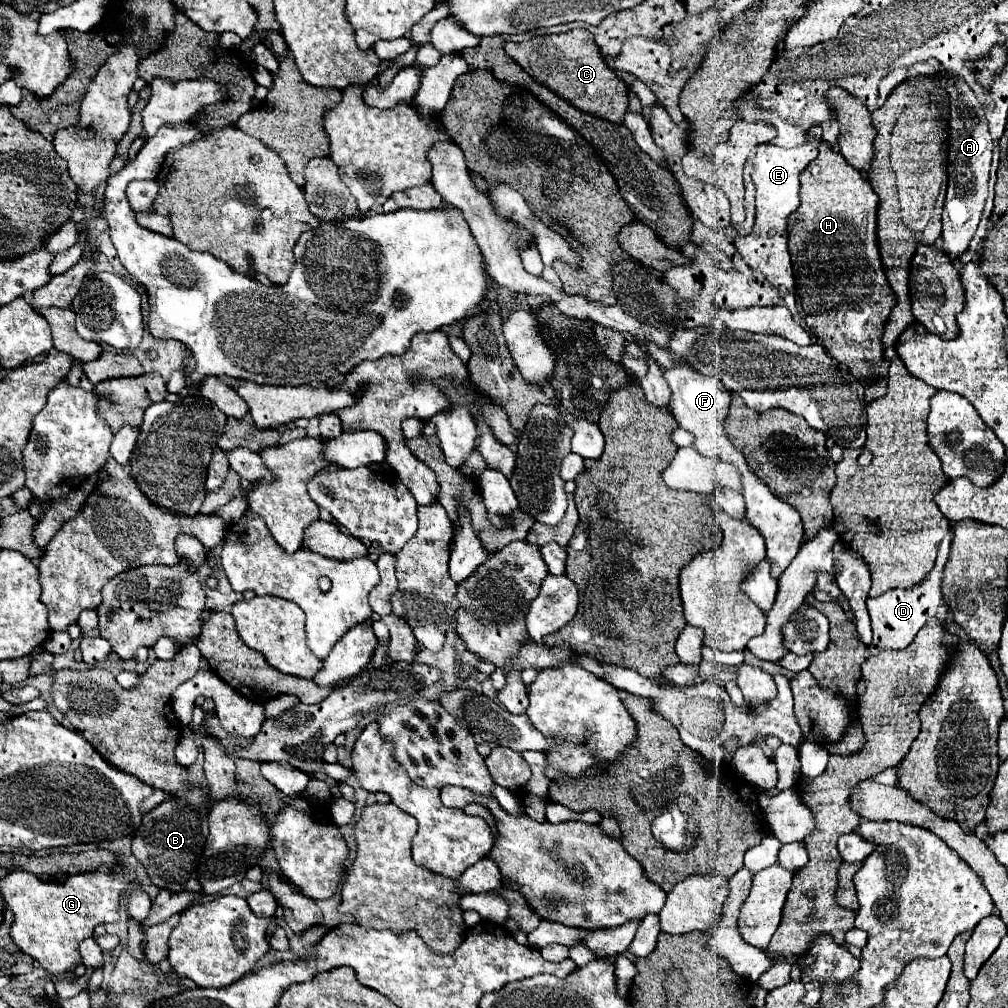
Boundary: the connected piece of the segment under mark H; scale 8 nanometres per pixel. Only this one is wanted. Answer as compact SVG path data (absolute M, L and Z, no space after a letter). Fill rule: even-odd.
M827 142L819 144L819 158L815 158L807 170L801 174L801 208L799 212L795 212L793 216L789 216L789 252L791 252L791 260L793 260L793 270L795 270L795 296L797 296L797 310L799 316L807 322L807 326L811 328L811 332L823 342L825 350L841 364L845 364L849 368L849 372L859 378L861 384L865 384L865 388L875 388L875 398L885 396L887 392L887 360L883 358L883 346L881 346L881 336L883 336L883 326L889 320L891 308L895 306L895 292L891 290L885 270L883 270L883 262L881 262L881 254L879 254L879 244L877 244L877 204L879 198L873 192L873 188L869 186L869 182L853 168L845 162L845 158L841 154L837 154ZM861 228L865 228L865 236L867 240L861 240Z

